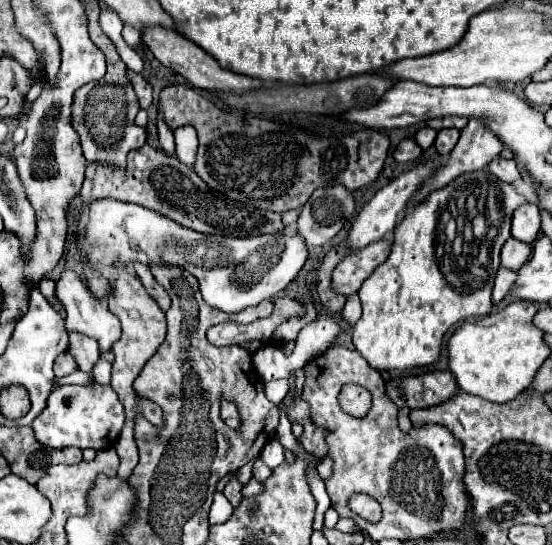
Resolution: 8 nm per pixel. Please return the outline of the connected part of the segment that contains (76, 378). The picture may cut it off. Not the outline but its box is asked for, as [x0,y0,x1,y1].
[54,370,91,386]

